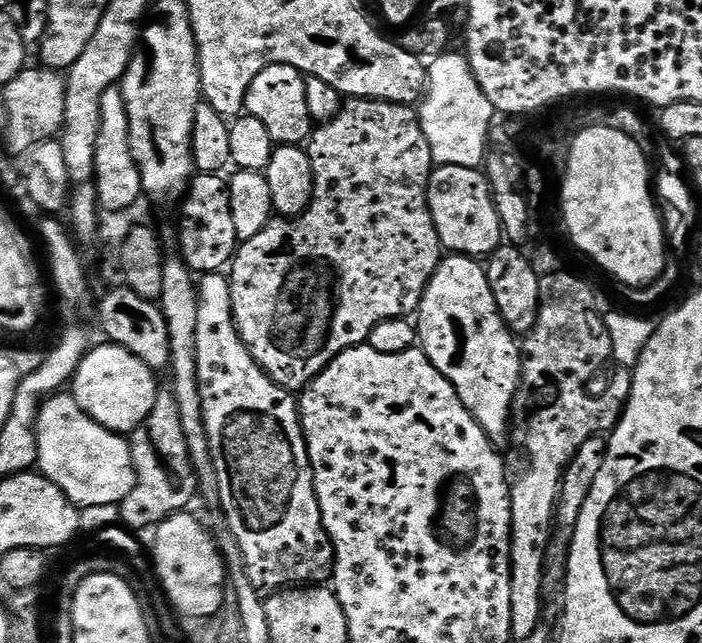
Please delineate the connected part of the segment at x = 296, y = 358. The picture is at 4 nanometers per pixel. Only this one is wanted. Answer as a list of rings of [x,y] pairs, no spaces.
[[[352,98],[341,107],[333,120],[325,120],[313,131],[306,144],[310,162],[314,166],[314,194],[307,210],[301,216],[273,218],[264,227],[262,234],[243,241],[237,247],[230,265],[232,281],[232,305],[234,322],[244,345],[250,350],[258,366],[278,386],[289,390],[303,390],[334,357],[348,348],[357,348],[367,341],[369,334],[387,320],[403,320],[417,311],[424,297],[426,286],[436,273],[442,259],[440,239],[428,209],[428,180],[432,177],[433,163],[430,142],[426,140],[415,107],[406,104],[391,104],[385,100],[362,100]]]

